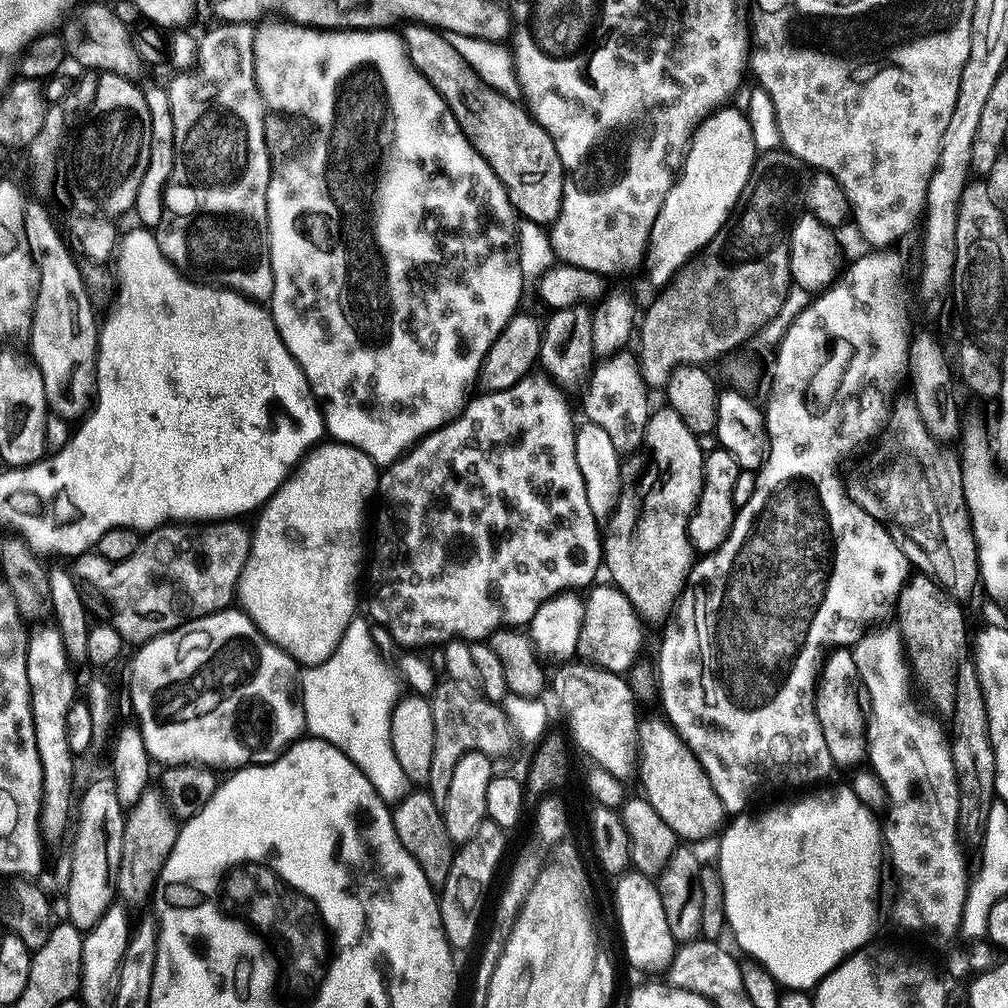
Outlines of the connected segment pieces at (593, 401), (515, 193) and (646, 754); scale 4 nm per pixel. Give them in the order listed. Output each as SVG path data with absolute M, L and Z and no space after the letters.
M628 350L613 352L611 356L603 357L591 369L583 388L584 412L588 415L585 417L591 423L602 426L606 434L610 434L614 446L620 453L635 452L644 440L646 422L650 415L650 407L648 408L650 389L640 372L639 359L633 353L631 356Z
M427 24L403 25L402 39L410 62L432 83L448 103L468 141L486 158L494 174L504 183L510 202L525 220L551 226L560 217L566 173L550 134L530 115L523 103L489 88L454 50L445 33Z
M652 716L649 720L641 719L636 729L638 776L640 772L640 784L644 787L642 795L645 800L650 802L650 806L654 806L654 810L658 810L662 822L666 822L666 826L670 826L670 830L674 830L681 841L696 842L692 840L704 840L707 836L712 835L715 837L721 831L726 820L722 802L712 789L712 783L706 770L698 762L694 753L690 751L687 742L676 733L675 728L668 723L667 719L657 716Z

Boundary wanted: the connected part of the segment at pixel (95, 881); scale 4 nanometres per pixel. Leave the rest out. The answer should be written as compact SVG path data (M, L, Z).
M104 774L104 777L102 777L101 780L94 781L93 784L85 790L84 798L81 800L81 802L79 799L78 806L78 816L80 812L80 818L77 820L77 822L75 819L74 822L74 832L76 828L76 838L72 842L72 856L70 855L70 861L68 863L68 875L66 877L66 883L68 883L68 916L66 916L66 920L67 923L72 924L78 929L87 930L89 928L93 928L93 926L96 925L98 918L100 918L102 914L106 912L109 905L114 902L114 899L118 894L116 891L116 875L118 874L118 862L122 862L122 830L124 829L124 817L126 815L126 808L125 805L118 802L118 790L114 786L111 775L108 774Z

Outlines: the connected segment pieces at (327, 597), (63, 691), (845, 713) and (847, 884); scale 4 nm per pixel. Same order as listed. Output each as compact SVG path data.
M322 442L318 444L300 462L292 475L268 500L267 504L259 509L255 517L256 528L252 532L252 553L248 556L248 565L240 575L238 589L238 604L247 616L254 621L256 628L272 644L279 646L287 656L291 656L300 666L311 666L326 662L334 654L338 642L342 642L342 634L346 634L346 626L358 615L356 608L356 583L360 580L360 567L364 564L364 515L368 512L368 503L378 492L378 465L373 462L362 450L349 444L339 442Z
M44 626L33 627L28 633L26 678L30 682L34 734L38 742L38 754L43 768L42 822L46 827L47 835L49 832L52 836L60 836L67 828L69 831L70 818L68 822L68 815L71 812L73 815L74 812L74 798L72 802L72 760L74 760L74 753L70 750L66 738L66 714L70 714L70 706L78 699L78 692L76 692L76 676L72 673L74 664L68 655L62 634L55 626L40 627Z
M837 646L825 655L816 681L816 713L818 726L822 726L822 738L826 738L826 750L830 750L833 765L856 764L859 760L865 759L866 714L862 709L862 696L858 691L856 657L851 647Z
M844 786L844 788L836 788L833 792L816 792L813 796L804 796L801 800L796 800L793 804L776 804L773 808L768 808L765 812L756 812L753 816L749 814L736 814L727 821L726 827L719 833L718 841L720 840L720 864L718 863L718 871L720 873L720 882L722 884L722 894L724 895L724 923L727 931L732 932L732 936L736 939L736 944L742 951L748 955L749 961L761 964L768 973L776 980L776 983L783 986L788 990L812 990L816 985L820 983L824 977L830 975L840 963L848 957L852 956L855 952L860 951L869 943L868 940L872 936L872 931L876 928L876 891L880 888L880 860L882 864L882 828L874 817L873 809L868 808L860 801L854 793L852 793L851 787Z

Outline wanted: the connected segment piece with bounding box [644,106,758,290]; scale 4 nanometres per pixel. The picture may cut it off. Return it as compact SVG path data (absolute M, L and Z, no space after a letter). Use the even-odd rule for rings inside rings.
M722 106L712 112L693 132L683 155L682 172L667 192L662 210L651 227L644 256L644 270L656 290L668 286L676 272L687 261L715 240L717 233L727 225L735 208L743 199L754 171L758 151L747 115Z

